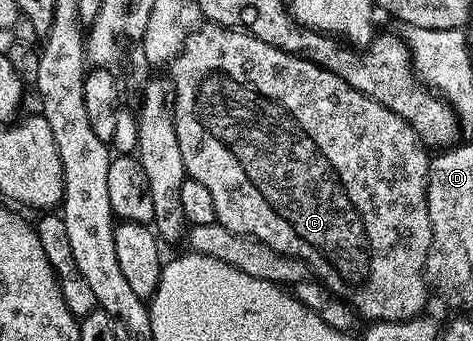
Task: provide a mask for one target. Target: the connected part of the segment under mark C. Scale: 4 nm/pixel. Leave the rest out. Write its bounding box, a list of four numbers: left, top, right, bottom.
[168,24,433,323]

